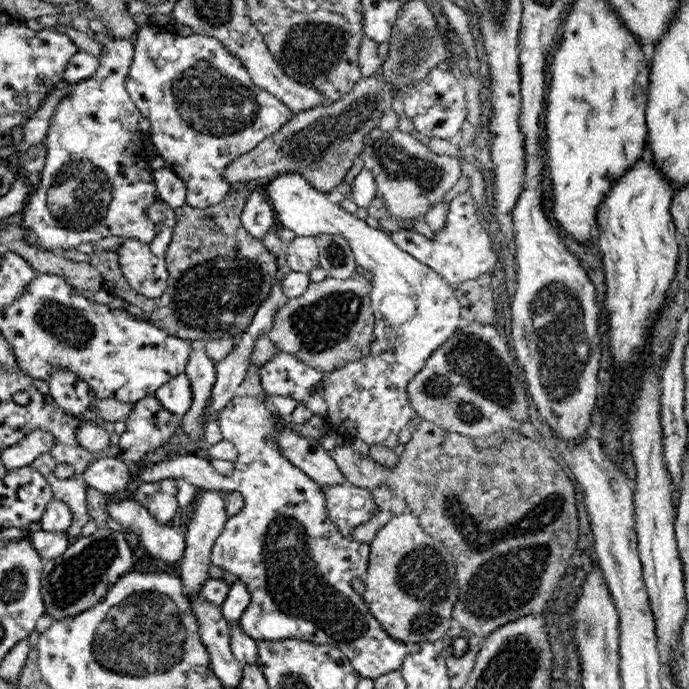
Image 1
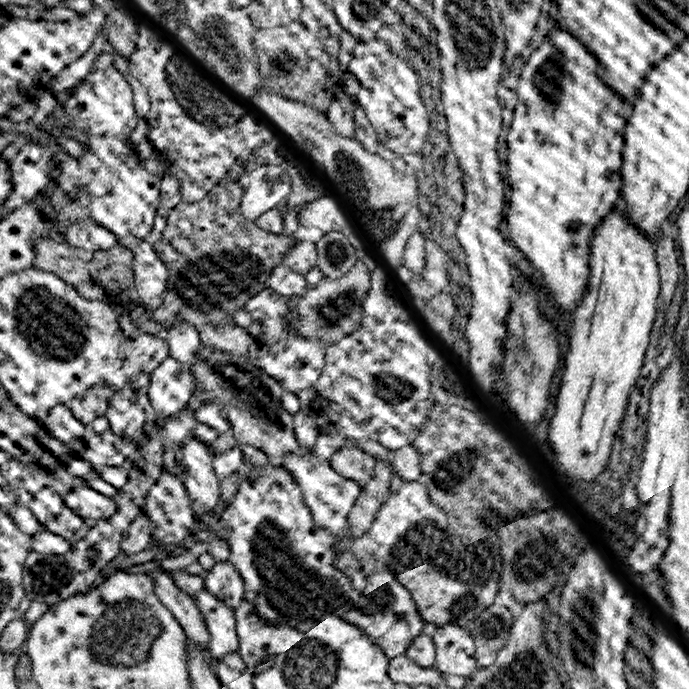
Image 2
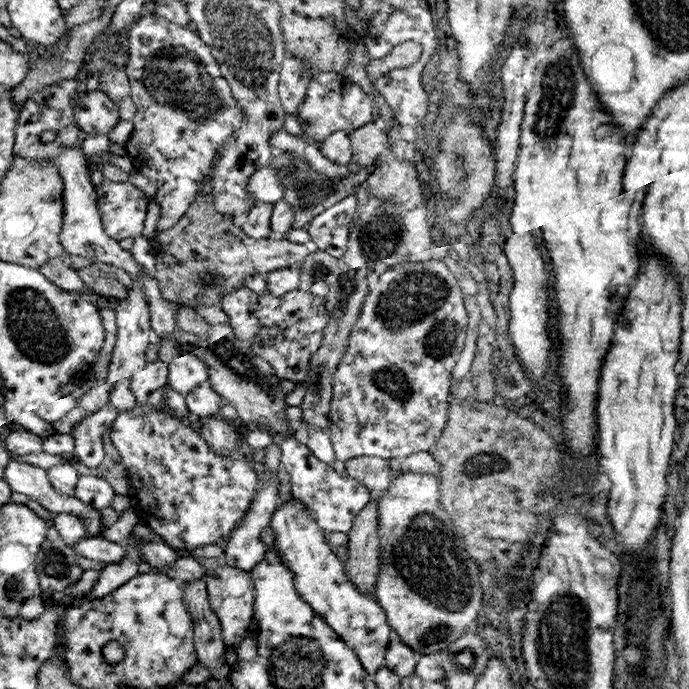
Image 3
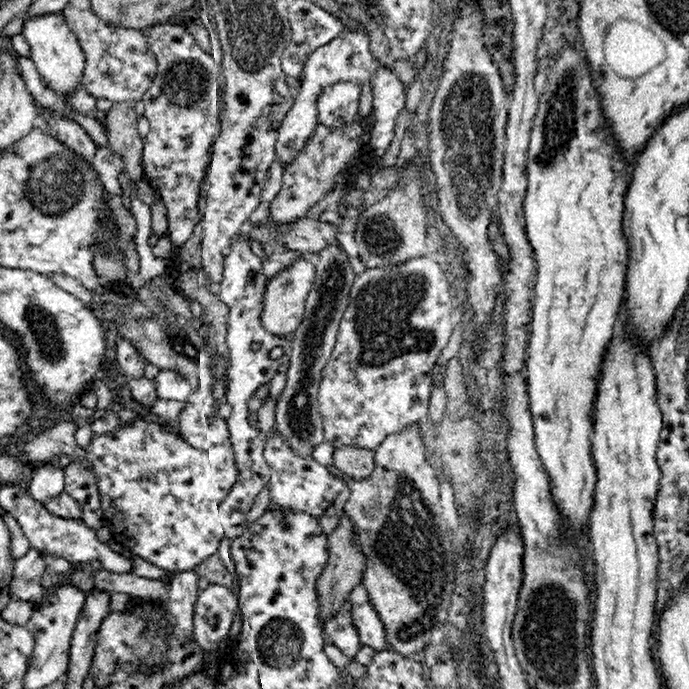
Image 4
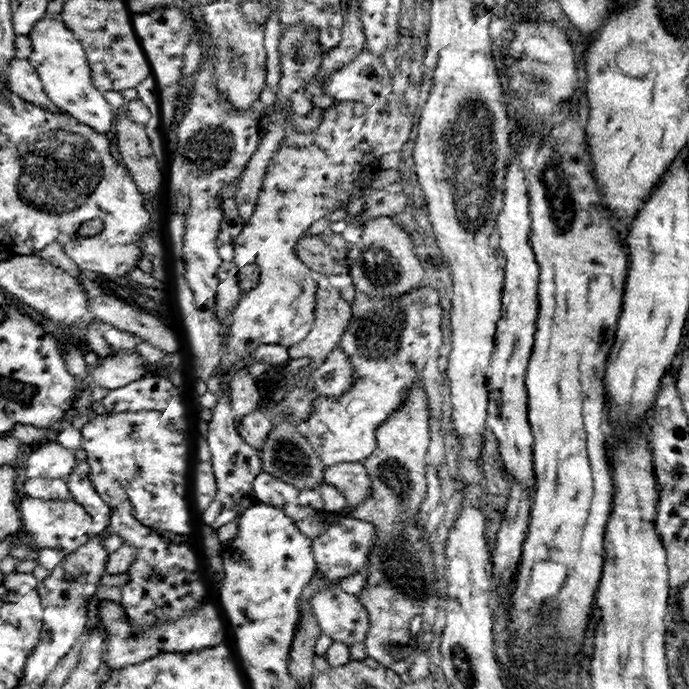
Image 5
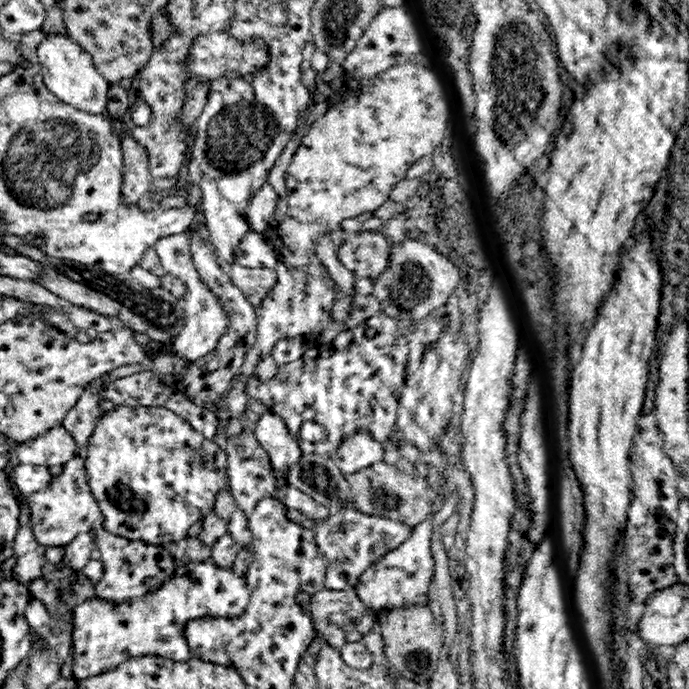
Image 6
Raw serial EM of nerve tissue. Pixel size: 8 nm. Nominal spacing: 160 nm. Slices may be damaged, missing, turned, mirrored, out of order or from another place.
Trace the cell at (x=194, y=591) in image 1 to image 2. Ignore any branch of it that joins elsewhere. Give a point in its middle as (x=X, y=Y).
(x=203, y=486)

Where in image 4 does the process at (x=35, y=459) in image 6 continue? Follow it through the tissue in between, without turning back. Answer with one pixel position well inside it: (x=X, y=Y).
(x=48, y=482)

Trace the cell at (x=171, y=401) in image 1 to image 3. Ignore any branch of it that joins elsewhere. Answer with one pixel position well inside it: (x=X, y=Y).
(x=186, y=372)

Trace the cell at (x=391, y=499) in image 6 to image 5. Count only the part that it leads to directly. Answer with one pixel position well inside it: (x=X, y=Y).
(x=353, y=480)

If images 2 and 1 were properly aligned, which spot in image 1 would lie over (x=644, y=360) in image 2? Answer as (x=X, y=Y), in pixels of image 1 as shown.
(x=670, y=343)

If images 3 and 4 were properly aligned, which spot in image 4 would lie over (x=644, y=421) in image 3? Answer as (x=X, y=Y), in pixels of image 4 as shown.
(x=630, y=409)

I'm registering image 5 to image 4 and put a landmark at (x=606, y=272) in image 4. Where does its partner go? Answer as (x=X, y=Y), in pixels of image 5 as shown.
(x=609, y=282)

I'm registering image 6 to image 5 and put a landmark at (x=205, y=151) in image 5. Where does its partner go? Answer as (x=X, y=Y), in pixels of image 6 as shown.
(x=238, y=137)

